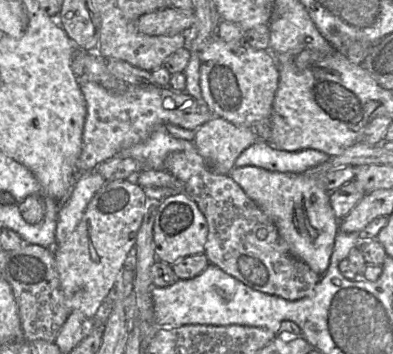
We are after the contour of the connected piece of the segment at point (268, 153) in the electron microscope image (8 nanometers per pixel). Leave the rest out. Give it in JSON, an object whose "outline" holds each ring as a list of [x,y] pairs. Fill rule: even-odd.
{"outline":[[[256,141],[235,160],[235,167],[255,166],[268,171],[302,173],[325,163],[329,155],[314,149],[289,152],[272,147],[265,141]]]}

